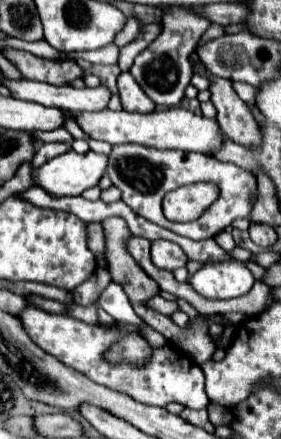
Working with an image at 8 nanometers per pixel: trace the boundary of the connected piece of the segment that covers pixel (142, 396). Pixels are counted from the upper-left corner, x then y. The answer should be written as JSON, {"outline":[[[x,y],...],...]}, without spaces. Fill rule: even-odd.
{"outline":[[[33,305],[25,307],[17,317],[21,317],[21,325],[25,325],[25,331],[35,341],[35,345],[39,345],[45,353],[57,357],[61,363],[77,369],[79,373],[85,373],[91,381],[97,381],[99,385],[125,393],[145,405],[165,407],[167,403],[181,403],[189,409],[203,409],[209,405],[209,399],[205,395],[205,385],[203,385],[205,381],[203,371],[187,355],[171,349],[169,345],[161,349],[153,349],[153,357],[149,365],[135,367],[135,369],[131,365],[111,365],[101,357],[103,351],[109,349],[113,341],[121,339],[121,331],[139,333],[139,329],[133,325],[117,323],[115,329],[107,329],[101,325],[87,325],[69,315],[53,315]]]}

